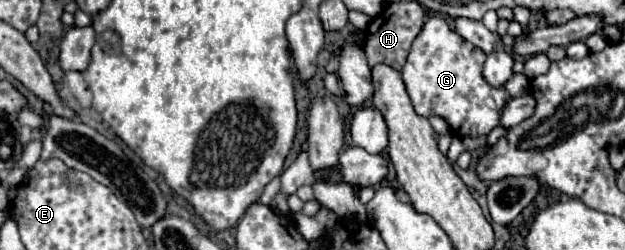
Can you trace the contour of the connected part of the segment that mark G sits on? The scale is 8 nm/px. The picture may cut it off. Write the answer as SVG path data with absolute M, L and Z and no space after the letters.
M430 17L416 37L406 65L402 67L402 79L416 113L422 117L442 117L454 135L488 135L498 125L498 109L502 109L502 101L506 101L508 93L504 87L494 89L484 83L484 61L486 53L456 35L444 17Z

